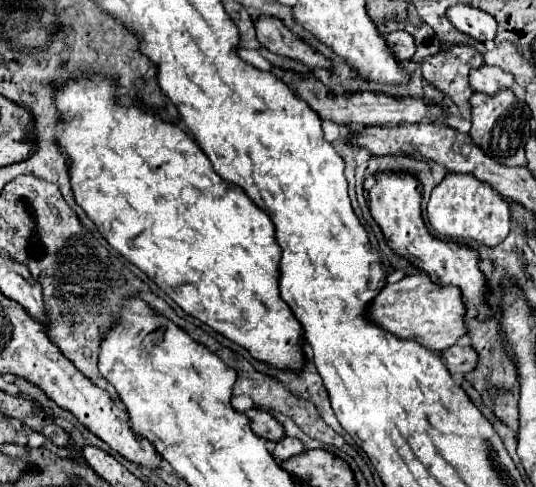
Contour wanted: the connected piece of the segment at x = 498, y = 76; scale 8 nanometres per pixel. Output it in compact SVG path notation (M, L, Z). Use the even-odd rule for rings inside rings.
M482 66L482 68L470 72L470 86L476 92L496 94L500 90L514 90L514 84L516 84L516 80L512 78L512 74L498 70L494 66Z

